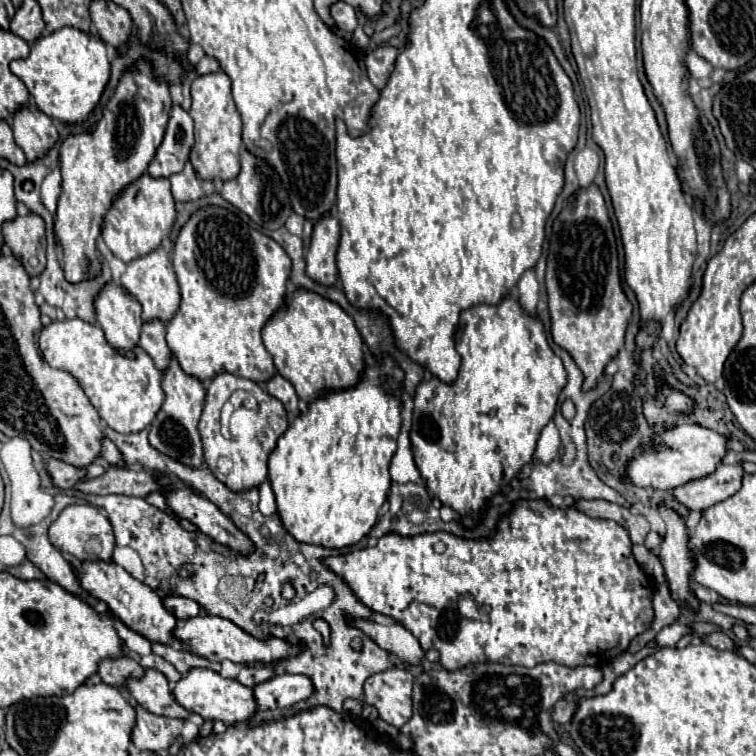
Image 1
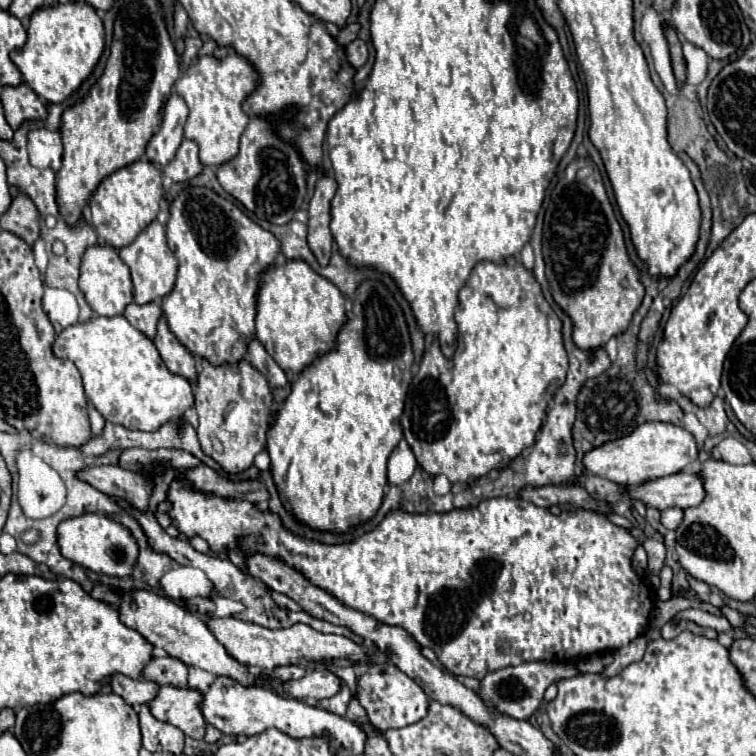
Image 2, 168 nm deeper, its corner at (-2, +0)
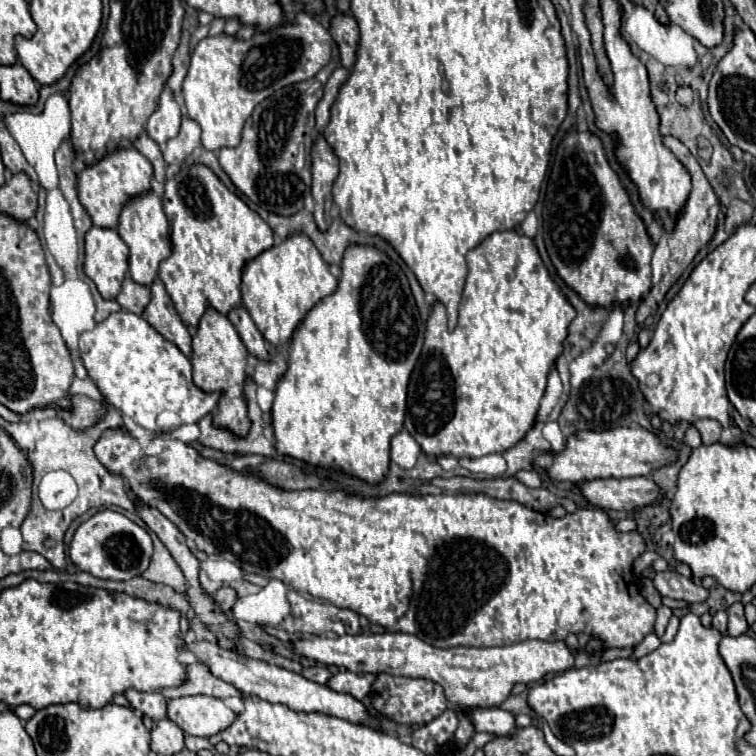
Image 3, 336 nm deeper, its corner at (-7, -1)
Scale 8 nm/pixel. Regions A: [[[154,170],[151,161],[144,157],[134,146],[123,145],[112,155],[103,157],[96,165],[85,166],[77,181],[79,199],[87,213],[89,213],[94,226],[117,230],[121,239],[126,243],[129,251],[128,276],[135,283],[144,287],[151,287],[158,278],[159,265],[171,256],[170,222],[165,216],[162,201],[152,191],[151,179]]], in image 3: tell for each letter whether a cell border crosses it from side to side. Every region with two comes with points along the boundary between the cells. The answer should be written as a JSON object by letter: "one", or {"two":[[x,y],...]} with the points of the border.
{"A":{"two":[[151,191],[133,198],[120,211],[116,229]]}}

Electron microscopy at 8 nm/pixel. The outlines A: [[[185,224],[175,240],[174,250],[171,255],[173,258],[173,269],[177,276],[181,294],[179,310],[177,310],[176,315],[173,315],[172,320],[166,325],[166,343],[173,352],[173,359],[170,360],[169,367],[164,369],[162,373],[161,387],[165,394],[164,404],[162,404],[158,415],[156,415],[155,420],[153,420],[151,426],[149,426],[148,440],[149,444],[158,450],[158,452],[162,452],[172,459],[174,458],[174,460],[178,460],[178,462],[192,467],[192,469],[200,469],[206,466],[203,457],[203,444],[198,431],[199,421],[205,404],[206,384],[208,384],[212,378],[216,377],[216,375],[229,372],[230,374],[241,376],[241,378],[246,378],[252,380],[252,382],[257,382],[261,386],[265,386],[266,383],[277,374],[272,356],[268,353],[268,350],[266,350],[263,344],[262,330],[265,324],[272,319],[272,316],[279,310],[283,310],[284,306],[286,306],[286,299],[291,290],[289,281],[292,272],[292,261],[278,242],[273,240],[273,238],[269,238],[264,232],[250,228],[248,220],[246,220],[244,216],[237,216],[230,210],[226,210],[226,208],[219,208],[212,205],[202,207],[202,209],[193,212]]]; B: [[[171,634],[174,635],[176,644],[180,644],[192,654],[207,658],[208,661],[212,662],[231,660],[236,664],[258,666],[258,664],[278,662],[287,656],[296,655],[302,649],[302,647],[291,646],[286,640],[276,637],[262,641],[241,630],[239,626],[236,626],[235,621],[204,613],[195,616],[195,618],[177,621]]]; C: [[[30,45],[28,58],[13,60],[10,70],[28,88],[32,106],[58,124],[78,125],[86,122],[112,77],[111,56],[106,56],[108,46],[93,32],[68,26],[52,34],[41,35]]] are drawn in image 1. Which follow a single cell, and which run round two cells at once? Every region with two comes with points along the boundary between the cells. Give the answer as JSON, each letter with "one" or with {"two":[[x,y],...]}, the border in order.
{"A":{"two":[[173,359],[184,372],[198,378],[205,384]]},"B":"one","C":"one"}

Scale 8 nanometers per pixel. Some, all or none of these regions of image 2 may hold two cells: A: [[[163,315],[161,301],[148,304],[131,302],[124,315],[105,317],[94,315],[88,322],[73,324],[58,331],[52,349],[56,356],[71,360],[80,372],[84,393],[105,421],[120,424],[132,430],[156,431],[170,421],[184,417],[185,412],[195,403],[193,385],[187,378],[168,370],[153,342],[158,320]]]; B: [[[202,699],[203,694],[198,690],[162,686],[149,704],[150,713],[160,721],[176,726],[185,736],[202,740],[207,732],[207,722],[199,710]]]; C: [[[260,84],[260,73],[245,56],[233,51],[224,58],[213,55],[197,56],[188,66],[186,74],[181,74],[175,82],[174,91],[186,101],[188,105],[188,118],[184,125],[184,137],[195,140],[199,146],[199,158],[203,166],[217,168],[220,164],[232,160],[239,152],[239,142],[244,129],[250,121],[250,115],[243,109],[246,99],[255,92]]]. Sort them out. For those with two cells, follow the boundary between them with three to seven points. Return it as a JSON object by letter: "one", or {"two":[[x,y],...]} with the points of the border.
{"A":{"two":[[123,315],[132,325],[152,339]]},"B":"one","C":"one"}

